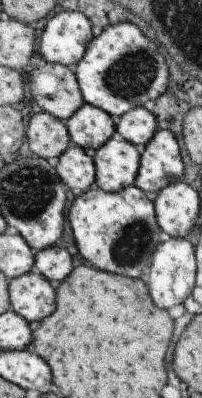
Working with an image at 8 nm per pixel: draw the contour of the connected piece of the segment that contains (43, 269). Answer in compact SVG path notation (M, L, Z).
M56 245L35 254L34 270L58 287L74 268L72 256L64 247Z

